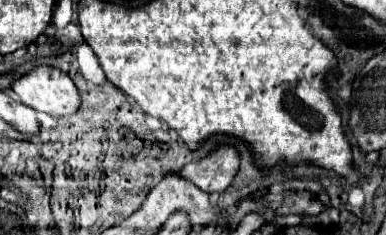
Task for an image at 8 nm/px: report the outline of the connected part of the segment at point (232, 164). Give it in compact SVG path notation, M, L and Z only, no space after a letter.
M219 144L197 162L185 164L179 174L195 182L205 192L223 192L239 172L239 150L231 144Z

